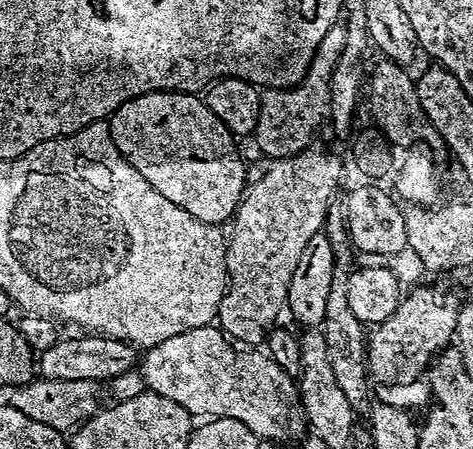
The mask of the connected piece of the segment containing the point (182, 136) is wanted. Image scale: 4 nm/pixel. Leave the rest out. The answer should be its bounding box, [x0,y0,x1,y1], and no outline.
[110,92,243,225]

